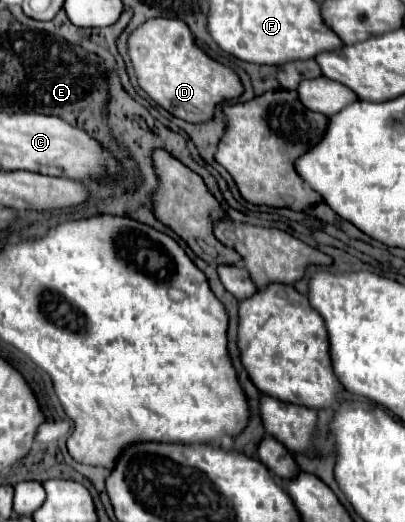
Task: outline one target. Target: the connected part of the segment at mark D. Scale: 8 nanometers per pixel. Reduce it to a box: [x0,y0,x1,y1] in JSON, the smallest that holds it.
[128,17,242,123]

